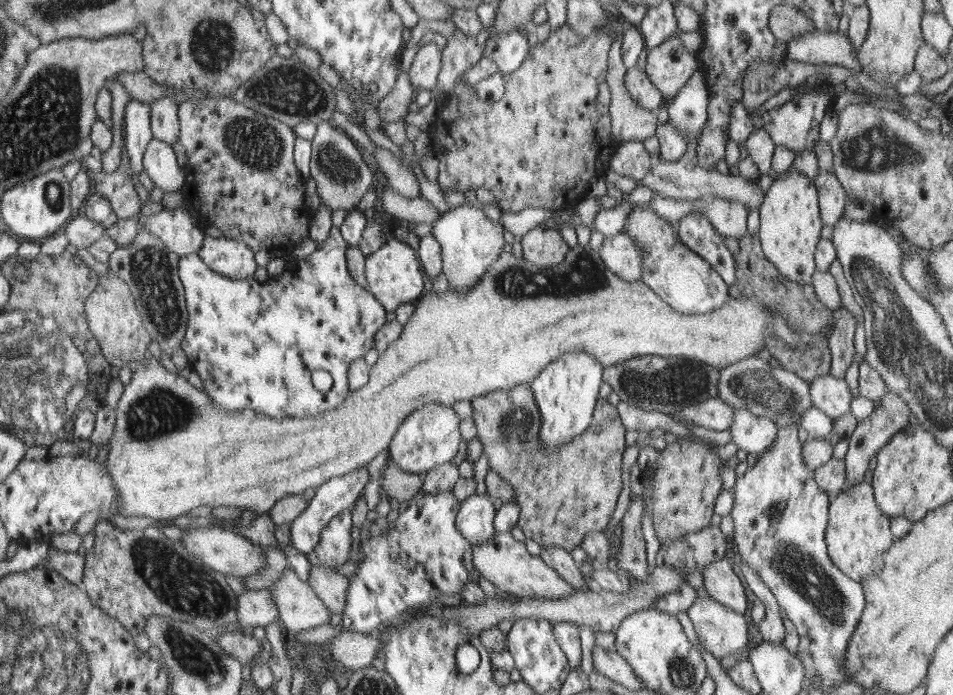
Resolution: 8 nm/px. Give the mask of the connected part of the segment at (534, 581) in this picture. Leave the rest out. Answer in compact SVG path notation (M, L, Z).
M507 532L495 533L492 538L473 545L473 564L477 576L486 578L497 591L515 597L533 597L555 600L573 593L574 588L560 577L560 574L547 566L540 555L531 556L521 541L517 541Z

